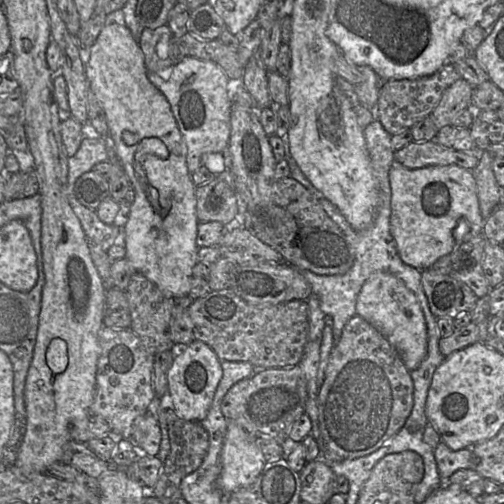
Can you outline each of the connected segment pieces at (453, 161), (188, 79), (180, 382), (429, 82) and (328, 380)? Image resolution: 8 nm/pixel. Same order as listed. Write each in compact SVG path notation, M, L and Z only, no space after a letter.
M435 140L412 141L394 152L394 161L408 169L457 165L472 171L479 163L482 151L484 150L458 151L442 146Z
M185 57L176 63L170 70L159 73L147 71L150 82L156 86L167 98L179 129L187 145L186 164L193 174L208 159L208 153L220 153L228 149L231 135L231 107L233 100L229 97L227 86L229 78L224 70L211 60L202 60L194 57Z
M198 340L187 346L174 345L172 352L175 358L168 370L168 395L171 407L183 420L201 422L208 414L223 376L221 361L207 344Z
M446 62L429 76L383 81L379 89L376 107L370 110L375 111L375 119L381 123L390 135L393 136L407 129L410 130L417 122L433 112L439 104L443 92L460 78L462 77L453 64Z
M353 316L331 351L318 398L320 457L335 463L375 452L401 430L413 405L411 371L377 329L362 317Z

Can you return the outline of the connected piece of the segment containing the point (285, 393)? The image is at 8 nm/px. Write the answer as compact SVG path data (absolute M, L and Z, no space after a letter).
M299 365L256 370L228 390L221 403L221 412L227 421L237 422L250 435L272 437L282 444L290 440L294 422L306 413L307 399L307 380Z

